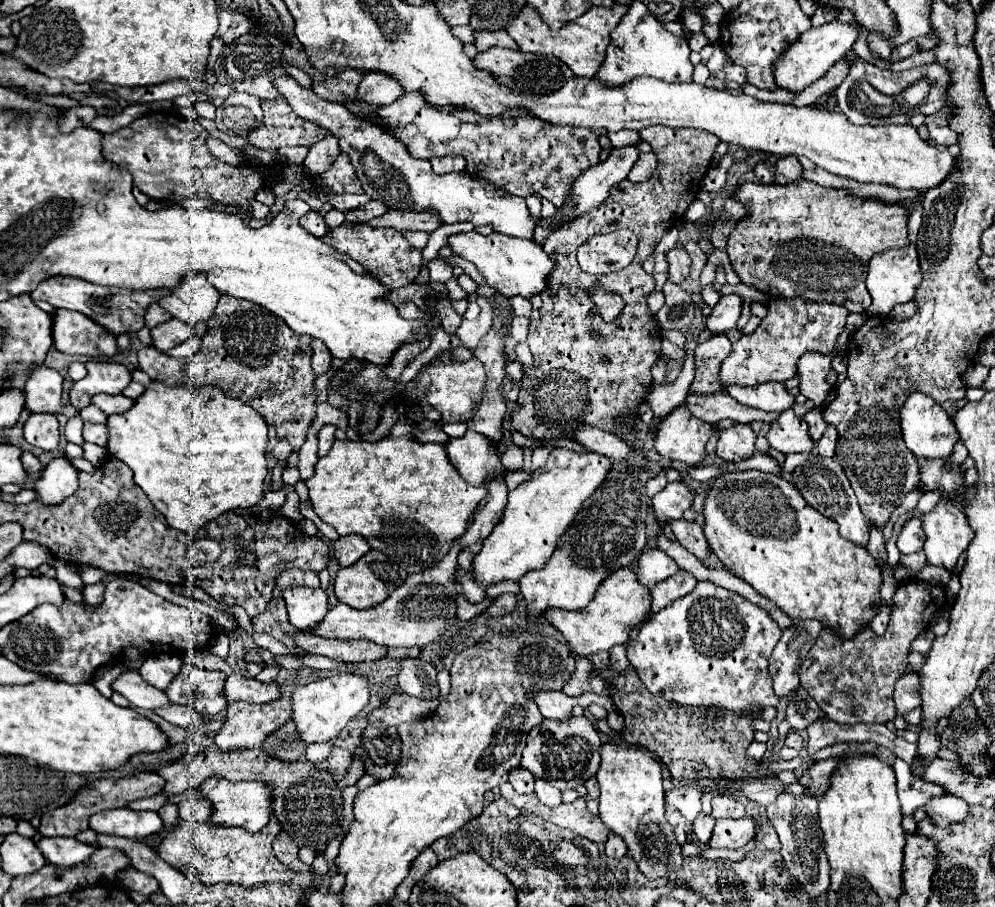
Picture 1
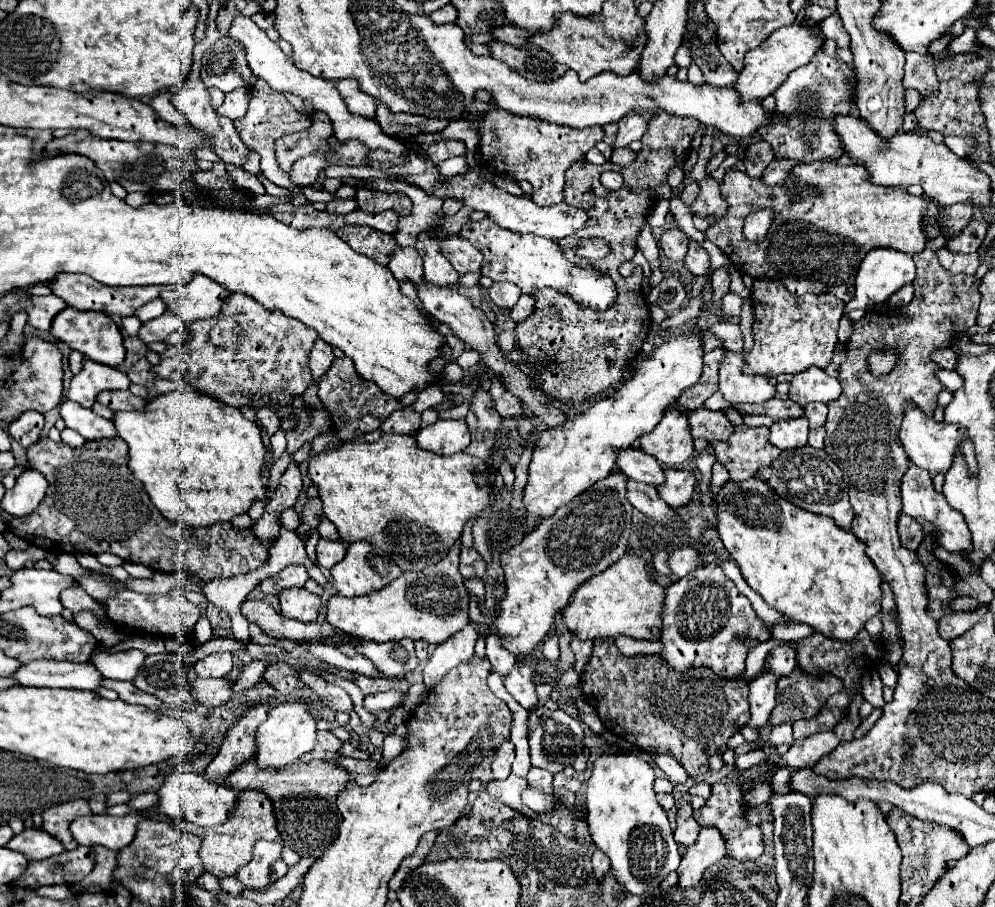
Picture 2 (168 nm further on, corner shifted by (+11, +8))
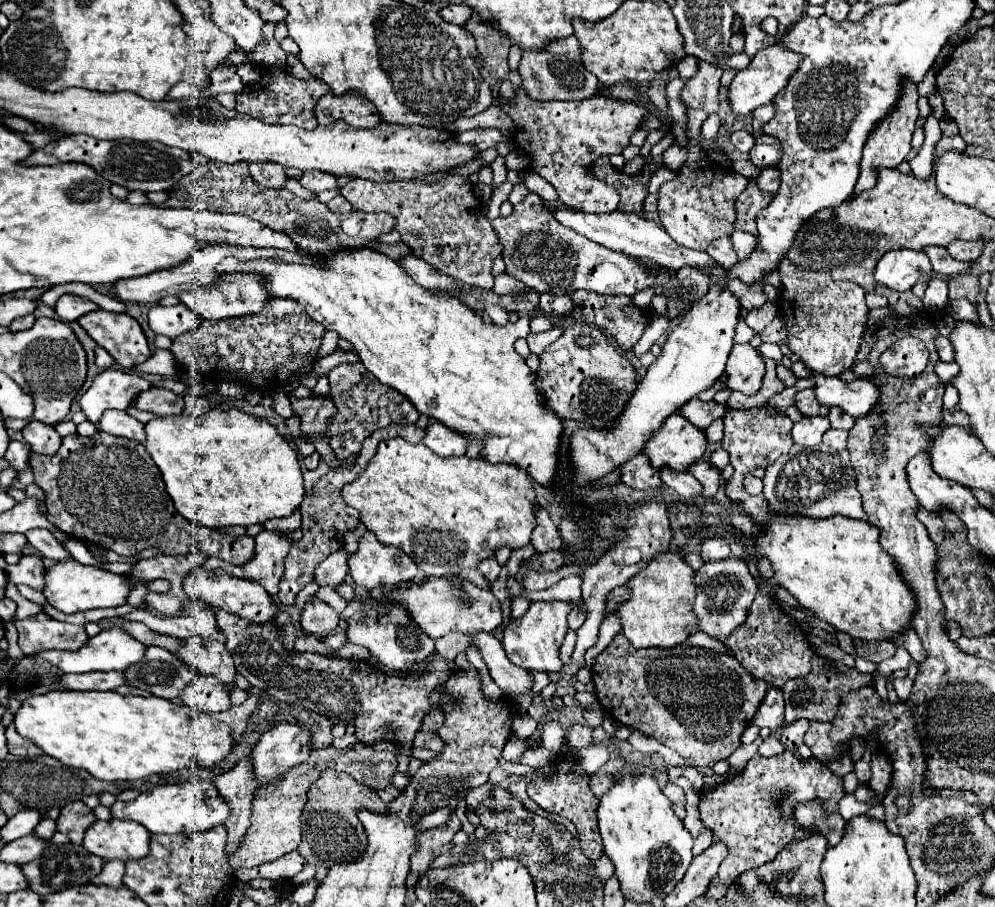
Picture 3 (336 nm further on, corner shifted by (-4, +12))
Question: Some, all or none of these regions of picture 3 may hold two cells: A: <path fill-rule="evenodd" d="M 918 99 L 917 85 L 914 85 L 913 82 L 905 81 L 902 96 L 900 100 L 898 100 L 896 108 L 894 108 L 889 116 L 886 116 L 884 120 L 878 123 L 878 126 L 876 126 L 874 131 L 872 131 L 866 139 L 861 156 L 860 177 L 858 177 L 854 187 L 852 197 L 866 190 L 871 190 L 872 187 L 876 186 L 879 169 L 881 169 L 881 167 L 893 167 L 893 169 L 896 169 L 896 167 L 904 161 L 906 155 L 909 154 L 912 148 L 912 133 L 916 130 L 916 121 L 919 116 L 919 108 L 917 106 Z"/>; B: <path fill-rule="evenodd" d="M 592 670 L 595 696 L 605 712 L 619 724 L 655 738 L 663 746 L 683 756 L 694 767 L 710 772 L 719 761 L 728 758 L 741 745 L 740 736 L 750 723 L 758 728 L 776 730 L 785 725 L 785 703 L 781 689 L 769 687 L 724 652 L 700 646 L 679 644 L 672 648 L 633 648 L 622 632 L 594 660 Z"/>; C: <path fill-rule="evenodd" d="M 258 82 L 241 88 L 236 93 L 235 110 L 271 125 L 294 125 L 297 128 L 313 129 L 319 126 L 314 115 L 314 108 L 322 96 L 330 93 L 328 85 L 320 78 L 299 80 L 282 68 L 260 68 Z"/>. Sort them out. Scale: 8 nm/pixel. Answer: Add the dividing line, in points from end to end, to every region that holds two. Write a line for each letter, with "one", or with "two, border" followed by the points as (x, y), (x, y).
A: one
B: two, border (768, 686), (753, 715), (753, 722)
C: one

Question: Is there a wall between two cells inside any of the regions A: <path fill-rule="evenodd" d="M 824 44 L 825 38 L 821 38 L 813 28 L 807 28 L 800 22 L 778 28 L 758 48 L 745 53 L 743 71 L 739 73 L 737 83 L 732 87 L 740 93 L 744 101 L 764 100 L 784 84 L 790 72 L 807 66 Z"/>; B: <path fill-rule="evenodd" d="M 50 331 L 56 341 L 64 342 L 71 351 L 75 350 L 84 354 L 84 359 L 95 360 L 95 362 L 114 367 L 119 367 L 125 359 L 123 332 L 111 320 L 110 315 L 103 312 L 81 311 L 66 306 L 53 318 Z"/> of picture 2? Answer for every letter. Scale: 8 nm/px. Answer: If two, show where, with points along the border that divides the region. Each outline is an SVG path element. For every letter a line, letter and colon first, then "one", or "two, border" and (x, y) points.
A: one
B: one

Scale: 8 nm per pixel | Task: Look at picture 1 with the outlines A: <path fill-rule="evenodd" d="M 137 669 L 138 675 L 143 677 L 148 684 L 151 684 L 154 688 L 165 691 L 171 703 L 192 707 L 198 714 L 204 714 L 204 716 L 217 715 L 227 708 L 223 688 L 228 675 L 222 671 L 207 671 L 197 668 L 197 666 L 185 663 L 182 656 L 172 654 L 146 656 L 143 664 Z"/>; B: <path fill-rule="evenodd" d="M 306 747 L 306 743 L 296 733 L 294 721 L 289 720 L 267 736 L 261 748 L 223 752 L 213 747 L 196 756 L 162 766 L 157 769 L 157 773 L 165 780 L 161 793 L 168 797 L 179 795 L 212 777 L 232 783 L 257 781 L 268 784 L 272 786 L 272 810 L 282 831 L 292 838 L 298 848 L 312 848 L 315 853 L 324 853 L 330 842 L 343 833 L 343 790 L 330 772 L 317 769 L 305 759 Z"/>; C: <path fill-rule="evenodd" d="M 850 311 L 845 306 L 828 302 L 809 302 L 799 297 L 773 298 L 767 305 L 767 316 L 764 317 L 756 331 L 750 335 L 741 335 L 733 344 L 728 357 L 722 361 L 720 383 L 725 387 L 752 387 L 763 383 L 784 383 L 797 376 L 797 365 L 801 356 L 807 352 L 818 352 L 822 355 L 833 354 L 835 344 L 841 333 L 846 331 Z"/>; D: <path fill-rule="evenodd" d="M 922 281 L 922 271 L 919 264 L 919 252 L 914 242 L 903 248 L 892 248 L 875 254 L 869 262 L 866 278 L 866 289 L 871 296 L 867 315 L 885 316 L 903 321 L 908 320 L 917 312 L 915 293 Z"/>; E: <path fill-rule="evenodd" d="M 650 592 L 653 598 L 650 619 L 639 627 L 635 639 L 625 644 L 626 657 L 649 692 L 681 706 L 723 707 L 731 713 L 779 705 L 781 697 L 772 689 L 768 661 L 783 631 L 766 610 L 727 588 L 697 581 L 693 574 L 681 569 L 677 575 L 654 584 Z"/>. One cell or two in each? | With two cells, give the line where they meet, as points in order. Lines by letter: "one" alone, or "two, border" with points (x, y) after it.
A: two, border (184, 662), (179, 671), (171, 678), (165, 690)
B: two, border (260, 749), (283, 761), (305, 760)
C: one
D: two, border (914, 299), (898, 303), (891, 310), (890, 315)
E: two, border (697, 581), (687, 594), (674, 599), (658, 611), (651, 613)

